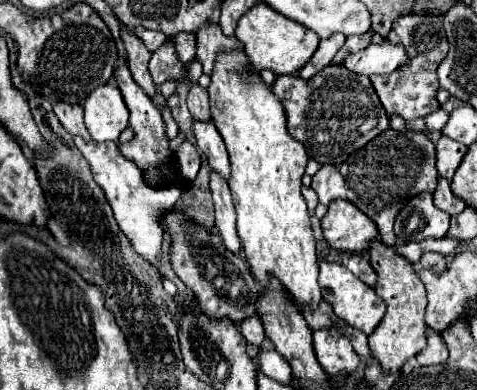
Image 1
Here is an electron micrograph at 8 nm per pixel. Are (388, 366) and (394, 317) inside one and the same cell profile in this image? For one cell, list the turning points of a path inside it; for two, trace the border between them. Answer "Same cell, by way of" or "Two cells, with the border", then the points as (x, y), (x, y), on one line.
Same cell, by way of (380, 348)

